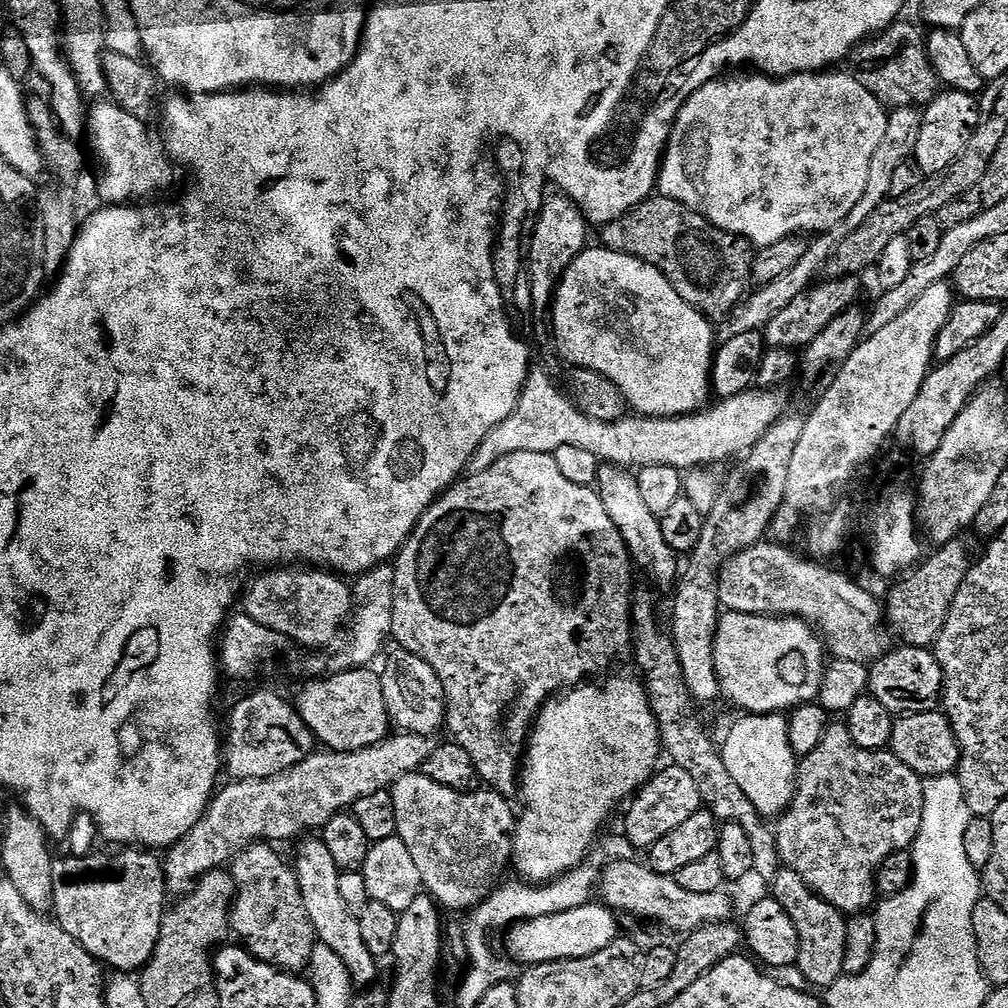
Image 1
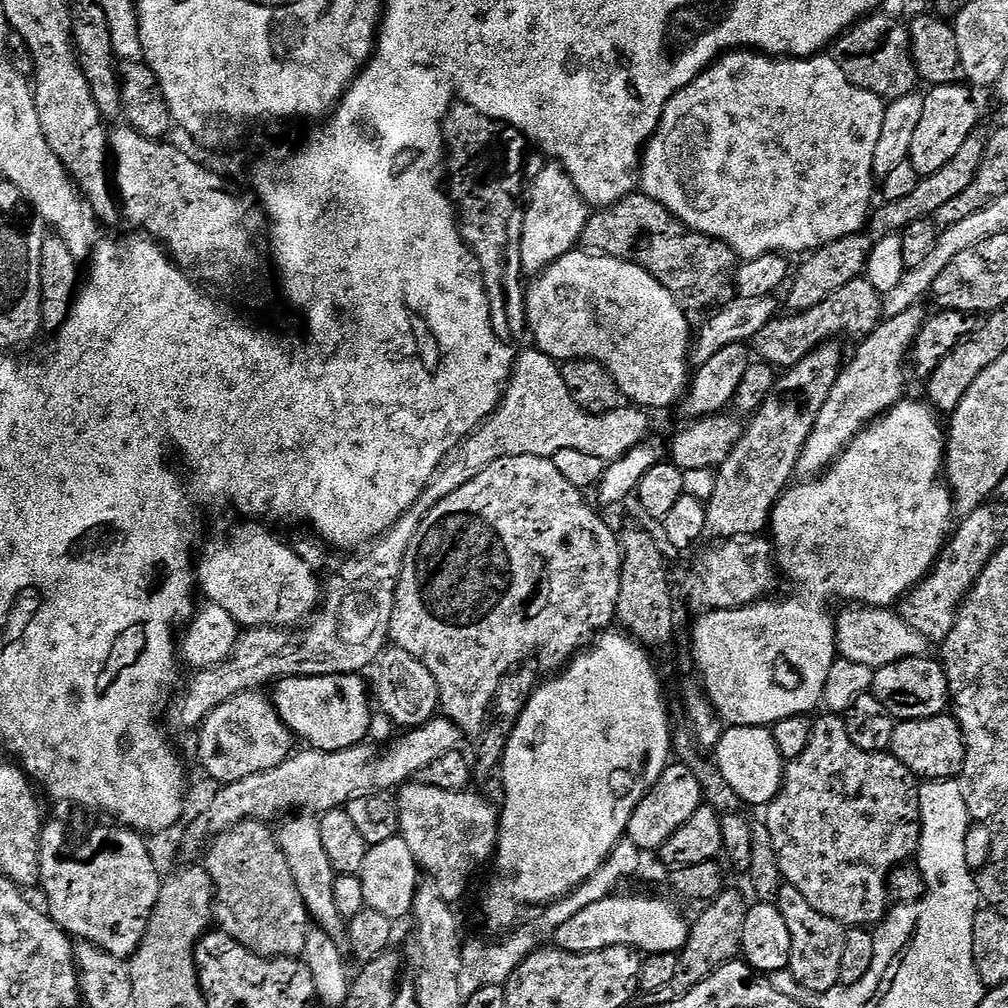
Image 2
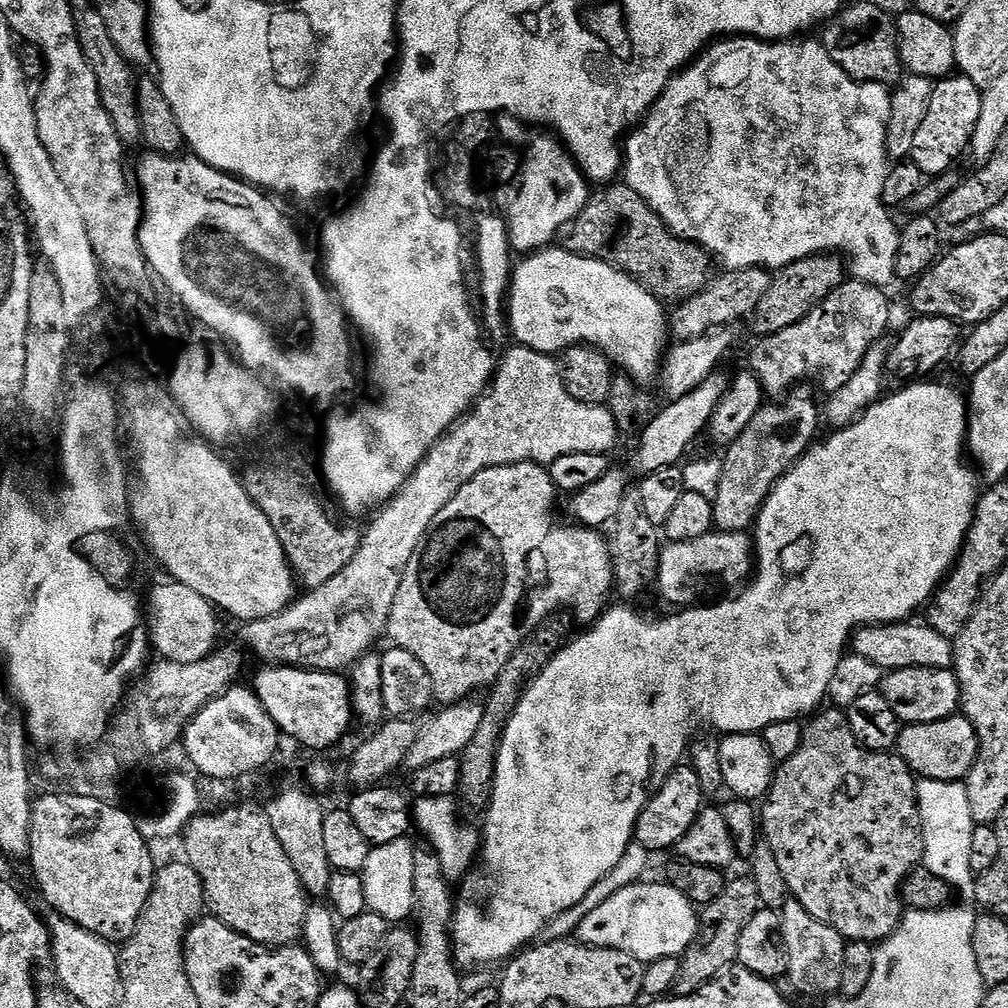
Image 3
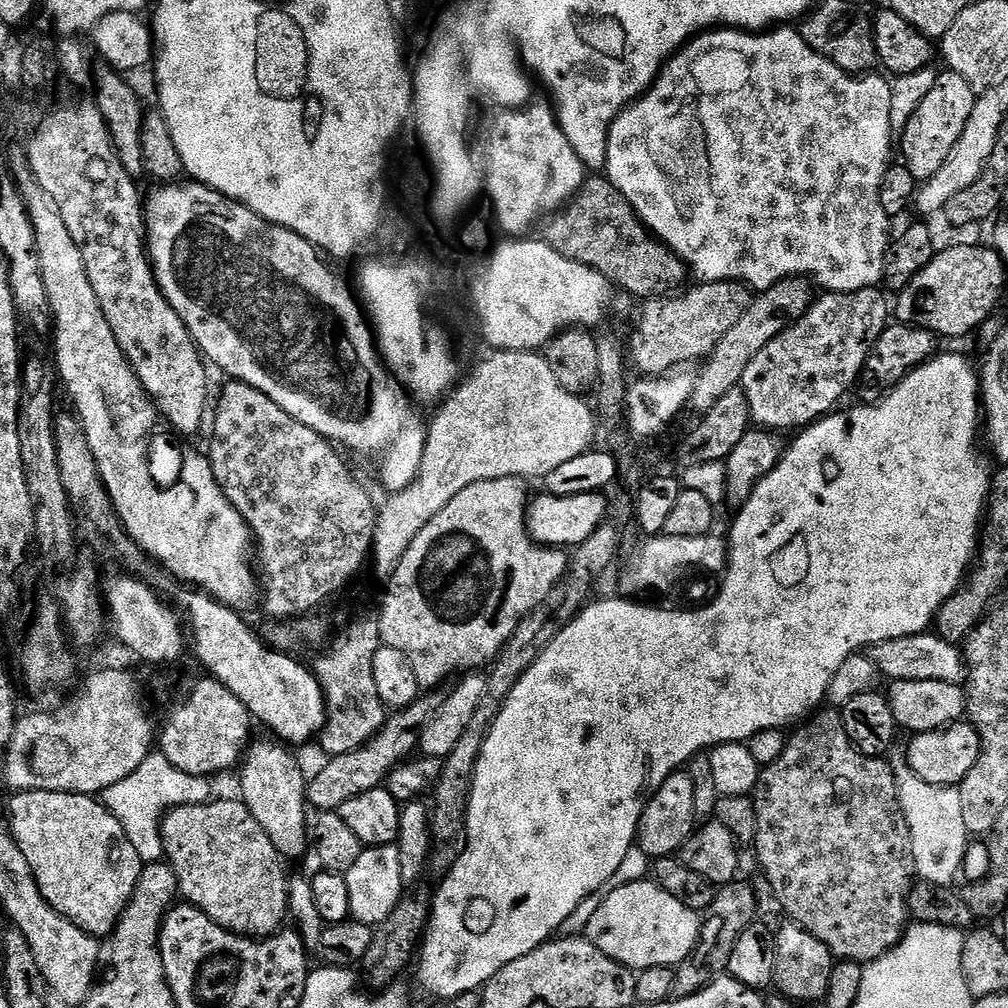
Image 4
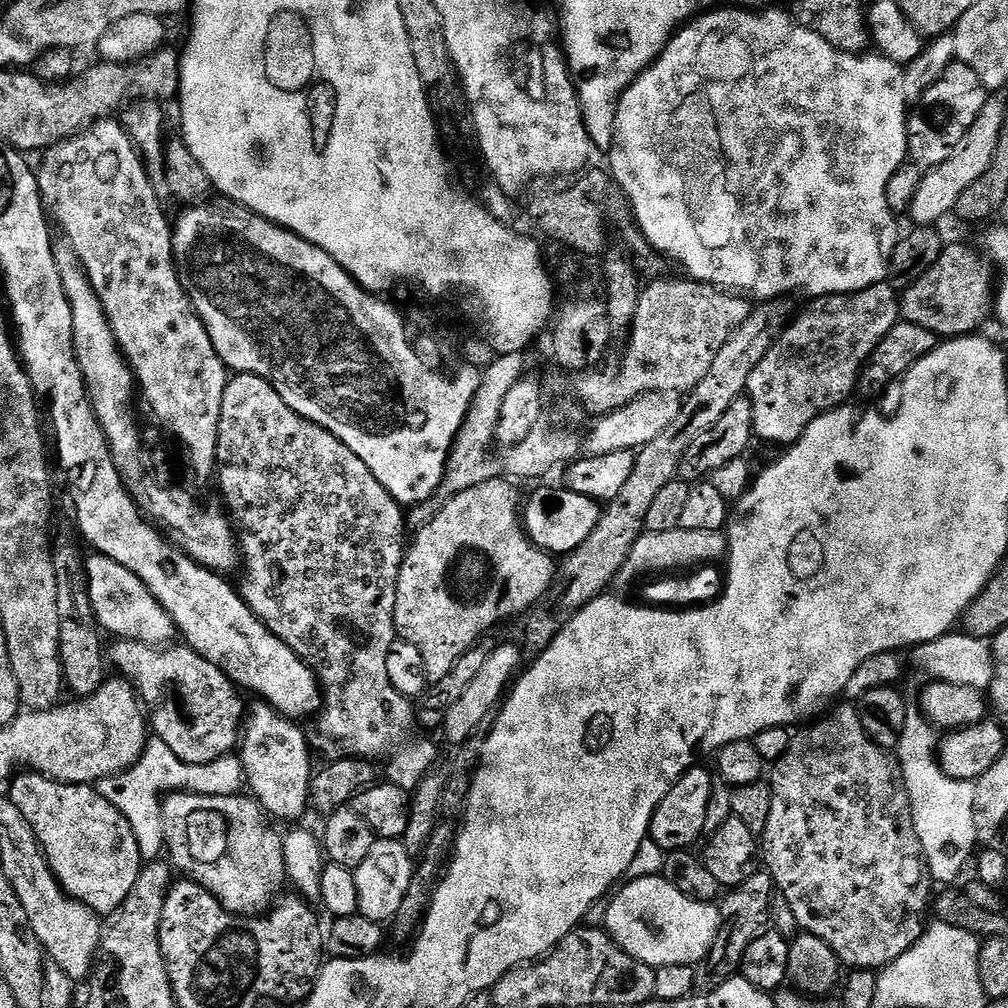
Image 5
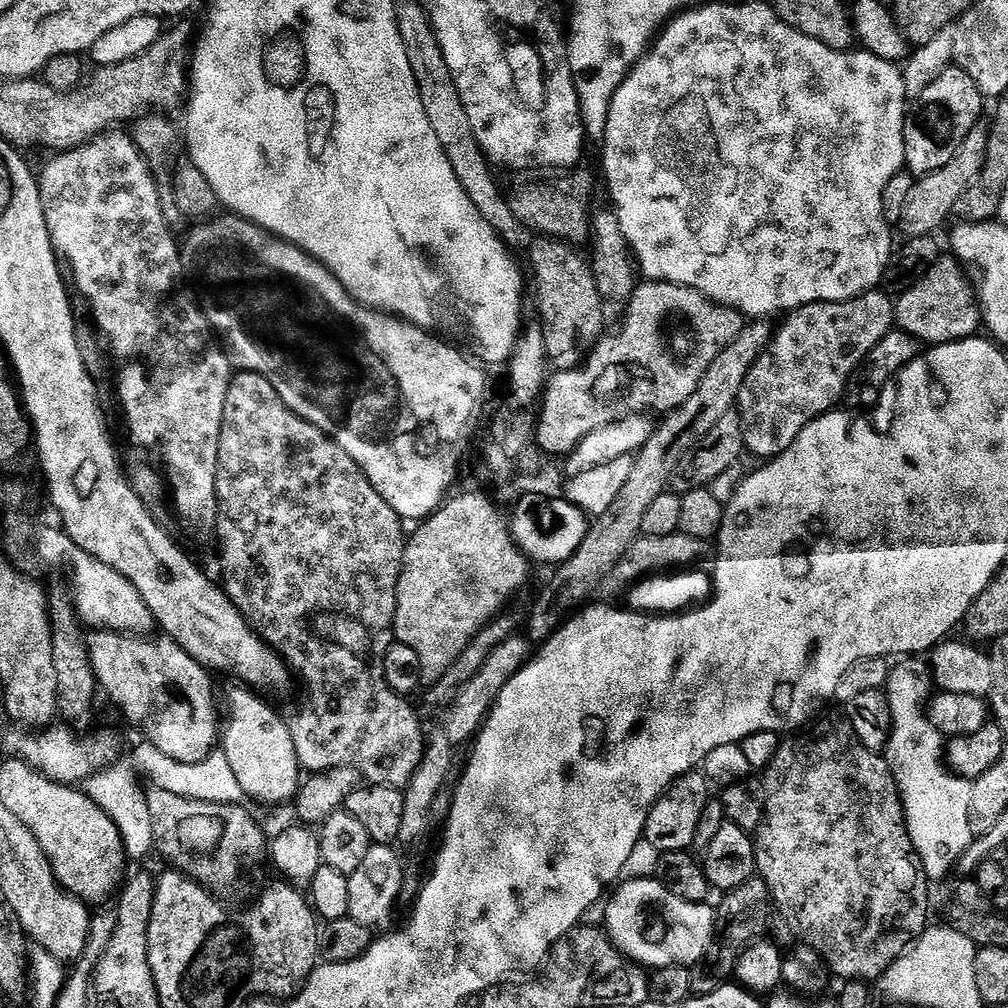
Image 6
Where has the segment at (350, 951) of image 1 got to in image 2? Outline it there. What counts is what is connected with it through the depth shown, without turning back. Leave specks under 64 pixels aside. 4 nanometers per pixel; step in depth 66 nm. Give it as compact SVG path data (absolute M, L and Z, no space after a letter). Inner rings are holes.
M296 814L281 824L284 825L281 826L280 832L278 828L280 849L282 854L286 854L286 862L290 862L294 886L298 886L302 902L306 902L311 923L328 934L334 943L343 945L346 940L346 919L338 912L337 903L334 902L334 886L338 873L334 870L334 866L330 866L330 858L326 855L319 819L312 814Z

